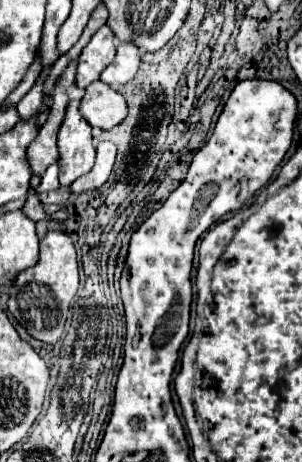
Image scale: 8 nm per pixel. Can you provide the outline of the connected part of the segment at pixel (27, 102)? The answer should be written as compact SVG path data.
M52 66L42 68L42 72L40 72L38 80L34 82L34 86L30 88L30 92L18 102L18 114L20 114L20 118L30 118L32 114L36 114L42 108L42 96L44 96L42 90L44 90L44 84L46 84L46 80L50 76L50 70L52 70Z

